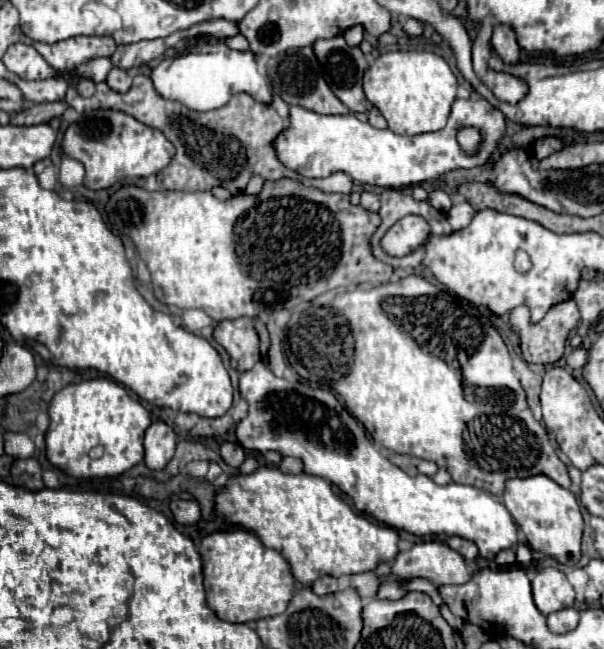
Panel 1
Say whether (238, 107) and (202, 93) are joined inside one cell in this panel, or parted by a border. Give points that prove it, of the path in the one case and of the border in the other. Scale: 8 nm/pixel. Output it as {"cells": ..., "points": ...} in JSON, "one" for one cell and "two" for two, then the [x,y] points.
{"cells":"two","points":[[163,97],[164,99],[179,101],[190,109],[203,112],[224,107],[238,93],[247,93],[252,99],[258,100],[258,103],[270,104]]}

